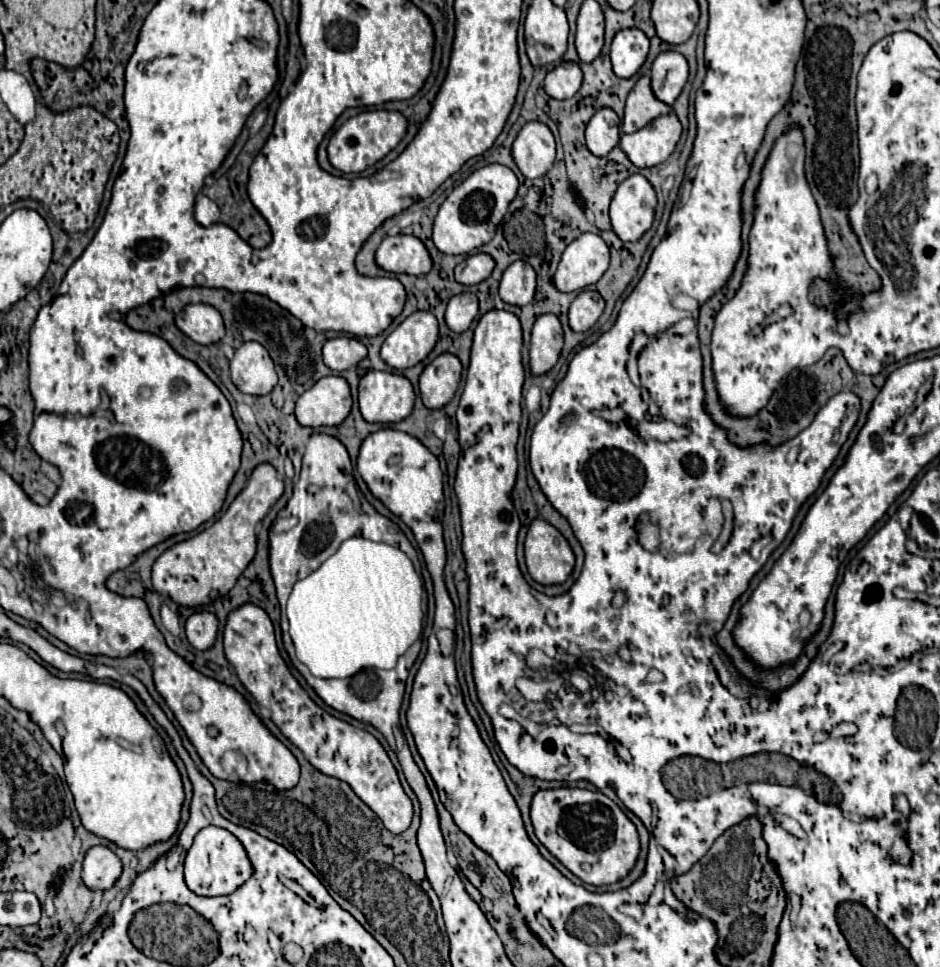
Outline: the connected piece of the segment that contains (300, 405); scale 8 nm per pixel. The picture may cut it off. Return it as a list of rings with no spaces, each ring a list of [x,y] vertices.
[[[322,377],[296,401],[296,419],[304,427],[340,425],[352,409],[350,387],[344,377]]]

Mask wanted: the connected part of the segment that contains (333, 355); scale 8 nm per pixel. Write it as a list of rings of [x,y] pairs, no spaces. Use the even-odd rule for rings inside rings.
[[[336,337],[324,343],[324,363],[332,371],[346,371],[366,357],[366,347],[354,337]]]

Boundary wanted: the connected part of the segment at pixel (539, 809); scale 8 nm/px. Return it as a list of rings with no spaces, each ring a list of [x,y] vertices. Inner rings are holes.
[[[578,787],[538,791],[532,801],[530,817],[540,843],[584,883],[616,883],[630,873],[640,855],[640,839],[634,823],[600,791]]]

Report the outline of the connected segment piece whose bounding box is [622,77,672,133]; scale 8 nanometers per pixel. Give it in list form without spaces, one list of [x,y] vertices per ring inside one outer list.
[[[640,77],[626,99],[622,131],[634,133],[634,131],[646,127],[656,117],[668,115],[668,113],[672,113],[672,107],[654,97],[652,87],[650,87],[650,77]]]

